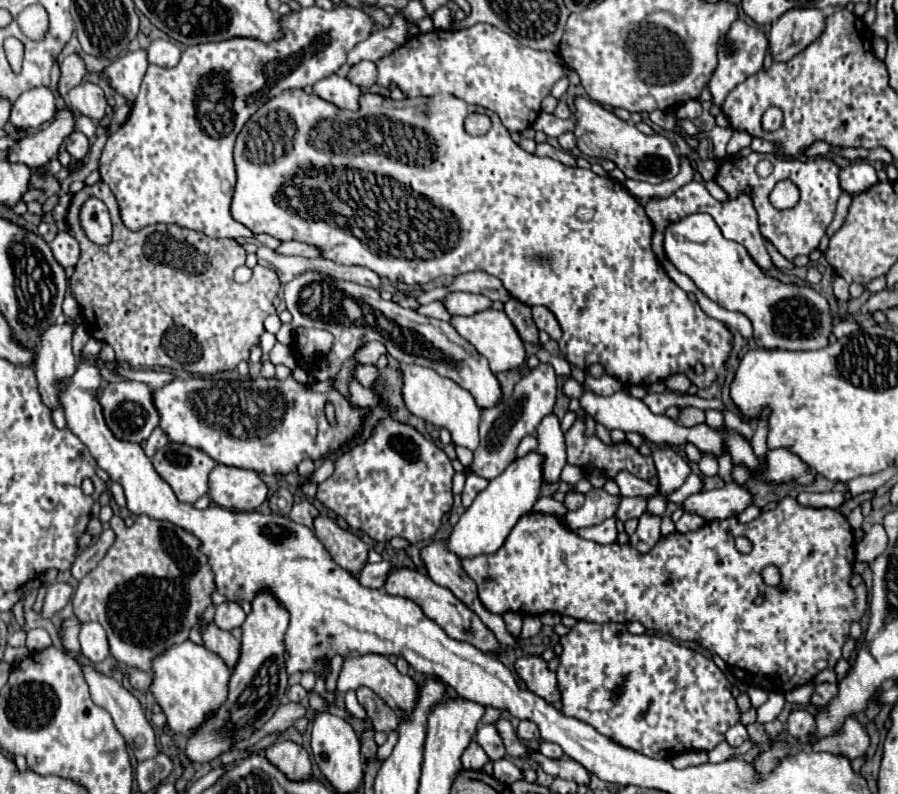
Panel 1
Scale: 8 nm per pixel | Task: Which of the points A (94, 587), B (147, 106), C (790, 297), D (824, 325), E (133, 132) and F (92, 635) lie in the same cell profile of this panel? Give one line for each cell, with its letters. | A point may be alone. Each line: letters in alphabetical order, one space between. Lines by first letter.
A
B E
C D
F

